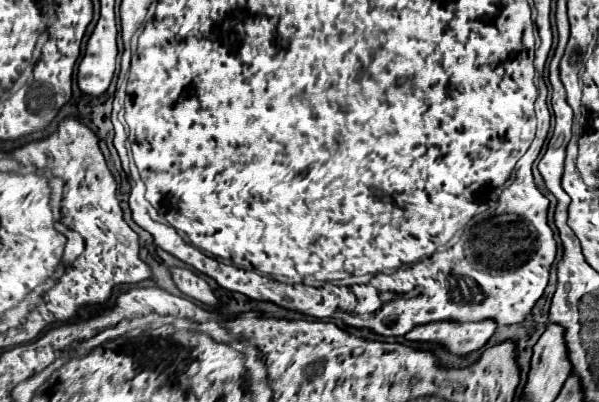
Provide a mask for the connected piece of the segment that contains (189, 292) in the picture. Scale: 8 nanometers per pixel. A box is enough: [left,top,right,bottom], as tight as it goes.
[169,266,219,306]

